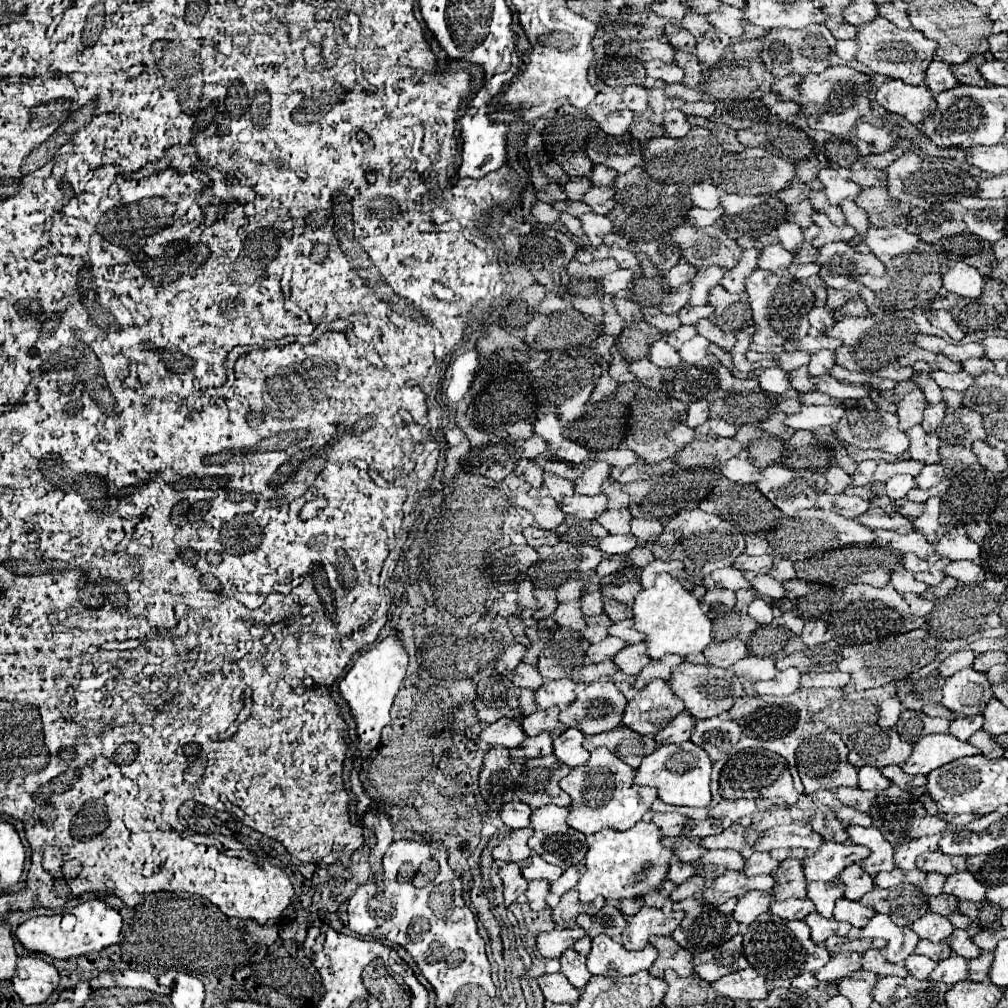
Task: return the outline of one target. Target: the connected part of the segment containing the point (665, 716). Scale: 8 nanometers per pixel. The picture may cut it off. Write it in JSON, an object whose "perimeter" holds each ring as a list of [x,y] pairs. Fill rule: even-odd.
{"perimeter":[[[653,679],[627,703],[621,727],[629,727],[641,735],[653,735],[681,711],[683,701],[671,693],[667,681]]]}

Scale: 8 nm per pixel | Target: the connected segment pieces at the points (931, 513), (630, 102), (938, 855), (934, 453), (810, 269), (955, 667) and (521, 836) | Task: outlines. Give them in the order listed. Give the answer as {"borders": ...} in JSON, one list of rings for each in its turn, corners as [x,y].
{"borders":[[[[939,497],[927,499],[927,501],[925,501],[925,511],[923,511],[919,517],[911,519],[913,529],[915,529],[915,531],[921,531],[929,543],[935,543],[935,541],[941,539],[941,525],[939,525],[939,521],[937,521],[937,519],[939,519],[939,513],[941,513],[939,501],[941,501]]],[[[629,85],[623,89],[623,103],[627,105],[627,109],[631,109],[633,113],[643,113],[647,111],[647,89],[639,87],[639,85]]],[[[933,851],[917,857],[917,869],[925,873],[935,871],[941,875],[953,875],[953,873],[965,871],[965,857],[949,857],[949,855],[943,855],[941,851]]],[[[921,425],[911,427],[909,435],[909,459],[921,463],[939,463],[939,437],[923,431]]],[[[793,263],[789,267],[789,275],[795,277],[795,279],[809,279],[809,277],[813,277],[817,273],[819,273],[819,265],[817,263],[803,263],[803,265]]],[[[955,651],[951,655],[947,655],[941,663],[939,663],[939,673],[943,677],[951,677],[953,673],[965,669],[965,667],[971,667],[973,665],[973,659],[975,659],[975,653],[973,651]]],[[[517,829],[513,831],[507,839],[501,841],[501,845],[497,845],[491,855],[493,859],[501,859],[501,861],[515,861],[521,863],[523,859],[527,859],[531,855],[531,849],[527,847],[527,839],[533,835],[533,829]]]]}

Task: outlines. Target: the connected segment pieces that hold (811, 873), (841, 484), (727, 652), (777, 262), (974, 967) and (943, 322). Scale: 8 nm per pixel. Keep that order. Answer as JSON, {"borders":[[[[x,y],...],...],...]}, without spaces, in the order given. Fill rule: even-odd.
{"borders":[[[[825,841],[819,849],[803,859],[803,873],[807,881],[835,881],[845,867],[859,863],[867,855],[869,851],[861,845]]],[[[829,467],[823,475],[827,479],[825,493],[843,493],[845,487],[851,485],[851,475],[847,475],[841,467]]],[[[731,639],[731,641],[713,641],[705,651],[705,661],[719,665],[719,667],[731,667],[735,661],[743,659],[749,653],[745,641]]],[[[771,245],[761,249],[761,259],[759,259],[759,269],[773,271],[773,275],[785,273],[787,267],[793,261],[793,253],[785,251],[781,245]]],[[[985,951],[977,959],[969,961],[969,979],[973,979],[973,981],[987,981],[989,979],[987,977],[987,969],[989,969],[991,961],[993,961],[993,955],[985,953]]],[[[929,311],[929,313],[927,313],[927,319],[929,319],[929,323],[931,323],[933,327],[943,329],[953,341],[961,341],[961,339],[965,337],[965,333],[963,333],[961,327],[953,321],[953,317],[951,317],[949,311]]]]}

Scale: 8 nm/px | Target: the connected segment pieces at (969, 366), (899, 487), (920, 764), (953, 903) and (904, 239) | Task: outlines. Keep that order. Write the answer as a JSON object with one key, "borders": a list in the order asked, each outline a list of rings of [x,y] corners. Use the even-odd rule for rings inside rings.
{"borders":[[[[979,357],[979,359],[967,359],[961,363],[961,369],[965,373],[969,373],[971,377],[983,373],[983,371],[993,371],[993,361],[985,359],[985,357]]],[[[897,475],[885,483],[885,491],[891,501],[905,497],[907,491],[913,487],[915,487],[915,477],[911,477],[911,475]]],[[[925,735],[913,745],[913,753],[903,763],[903,771],[909,775],[927,775],[933,769],[951,763],[965,755],[977,755],[977,749],[967,741],[959,741],[951,735]]],[[[937,895],[937,897],[929,897],[929,911],[939,913],[939,915],[949,915],[951,911],[957,909],[957,899],[953,895]]],[[[869,227],[869,231],[861,235],[861,239],[869,247],[869,251],[877,257],[885,257],[885,255],[893,257],[899,253],[907,253],[919,241],[917,235],[907,233],[903,227],[891,227],[891,229]]]]}

